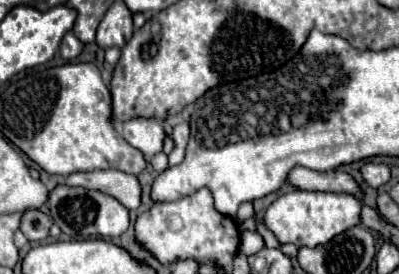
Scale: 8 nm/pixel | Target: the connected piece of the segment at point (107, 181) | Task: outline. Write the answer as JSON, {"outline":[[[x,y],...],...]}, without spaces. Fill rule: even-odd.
{"outline":[[[107,169],[107,171],[91,171],[91,173],[73,173],[65,179],[71,187],[85,187],[107,193],[121,201],[127,209],[137,209],[141,205],[141,183],[135,175]],[[139,189],[139,195],[137,195]]]}

